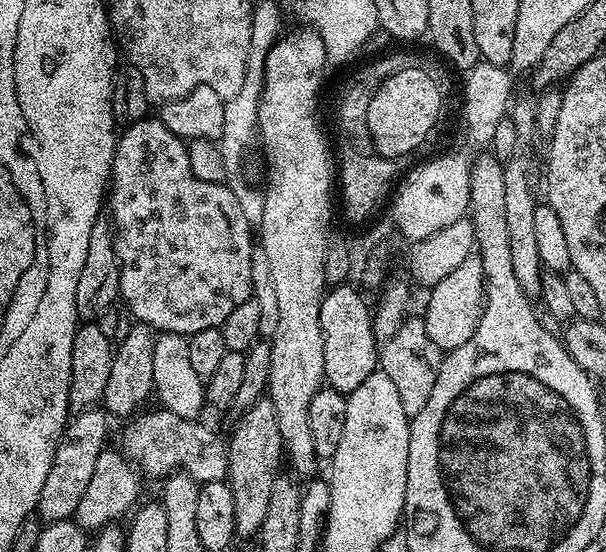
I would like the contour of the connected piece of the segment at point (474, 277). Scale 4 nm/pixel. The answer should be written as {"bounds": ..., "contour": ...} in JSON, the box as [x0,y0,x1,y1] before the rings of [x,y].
{"bounds":[422,255,484,350],"contour":[[[479,255],[468,256],[458,270],[446,274],[442,282],[438,282],[427,293],[428,309],[422,313],[426,326],[426,334],[430,334],[430,342],[434,342],[441,350],[461,348],[474,334],[480,316],[484,313],[484,271]]]}

